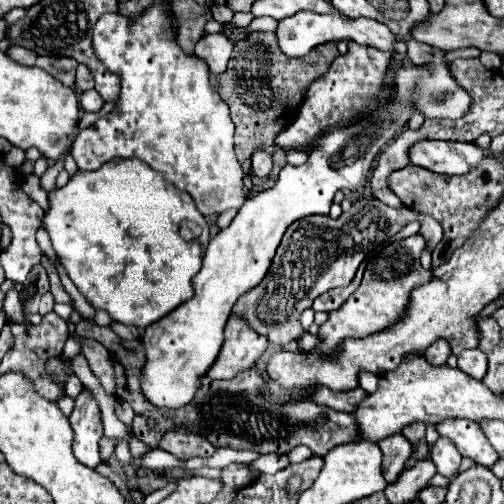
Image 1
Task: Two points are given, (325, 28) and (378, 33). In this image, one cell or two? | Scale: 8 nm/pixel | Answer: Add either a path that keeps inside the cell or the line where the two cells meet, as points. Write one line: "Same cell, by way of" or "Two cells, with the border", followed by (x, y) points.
Same cell, by way of (351, 29)

